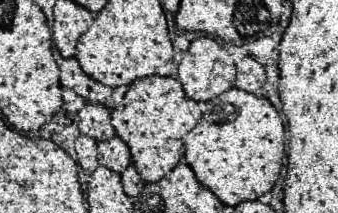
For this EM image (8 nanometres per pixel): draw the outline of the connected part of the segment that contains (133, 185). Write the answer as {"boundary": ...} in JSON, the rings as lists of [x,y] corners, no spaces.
{"boundary":[[[129,165],[125,171],[123,171],[123,183],[125,183],[125,193],[129,197],[135,197],[141,189],[143,189],[143,179],[137,175],[135,167]]]}

